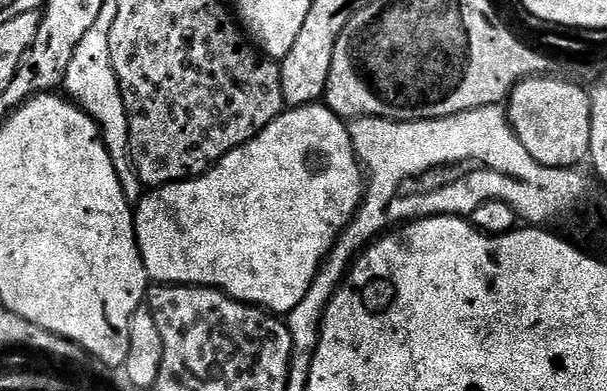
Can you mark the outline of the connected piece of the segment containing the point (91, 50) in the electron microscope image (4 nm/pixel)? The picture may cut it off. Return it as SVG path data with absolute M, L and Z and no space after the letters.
M101 23L86 31L82 43L78 43L78 51L74 51L74 59L70 59L70 67L66 67L62 89L73 105L79 105L83 113L88 113L96 121L100 128L100 138L118 172L127 203L133 207L138 205L144 196L144 186L131 163L131 153L128 150L129 119L125 113L118 75L110 59L110 24Z

